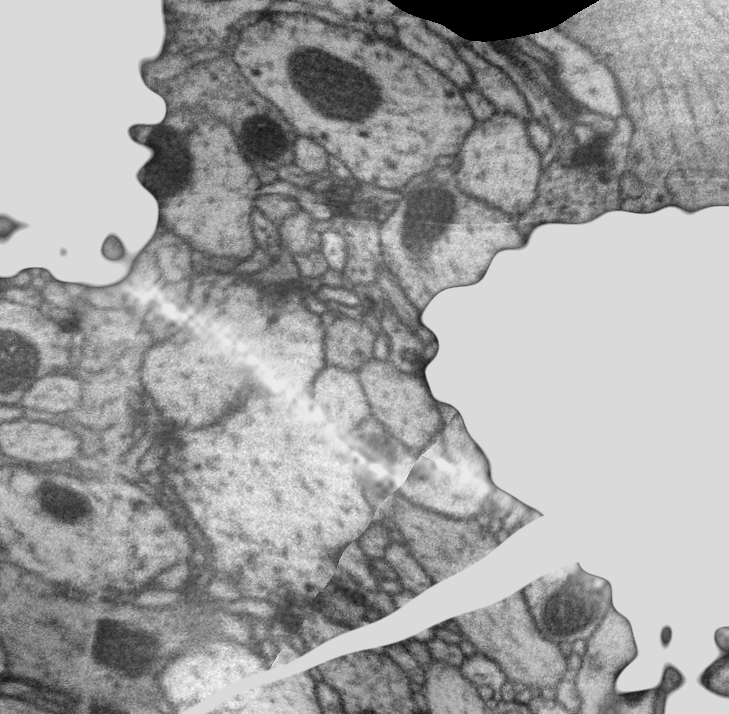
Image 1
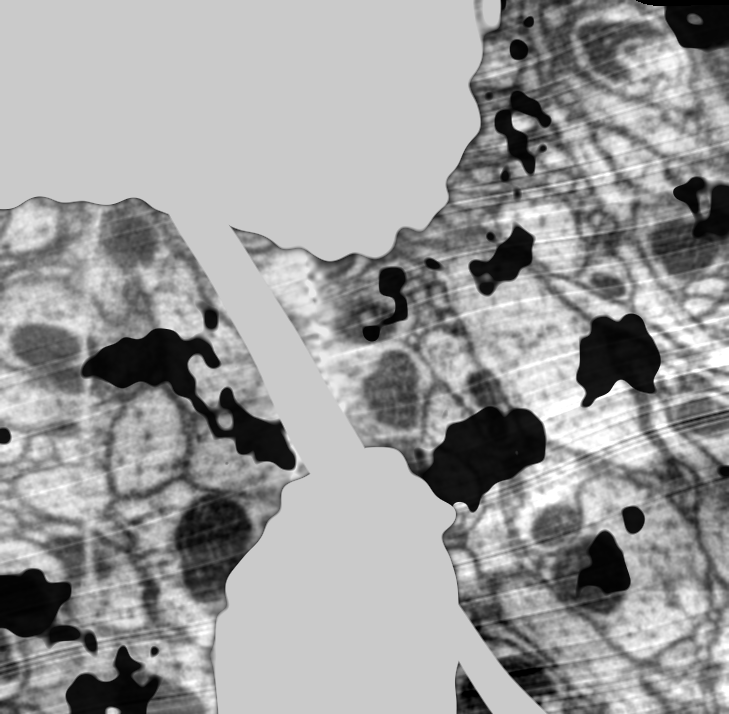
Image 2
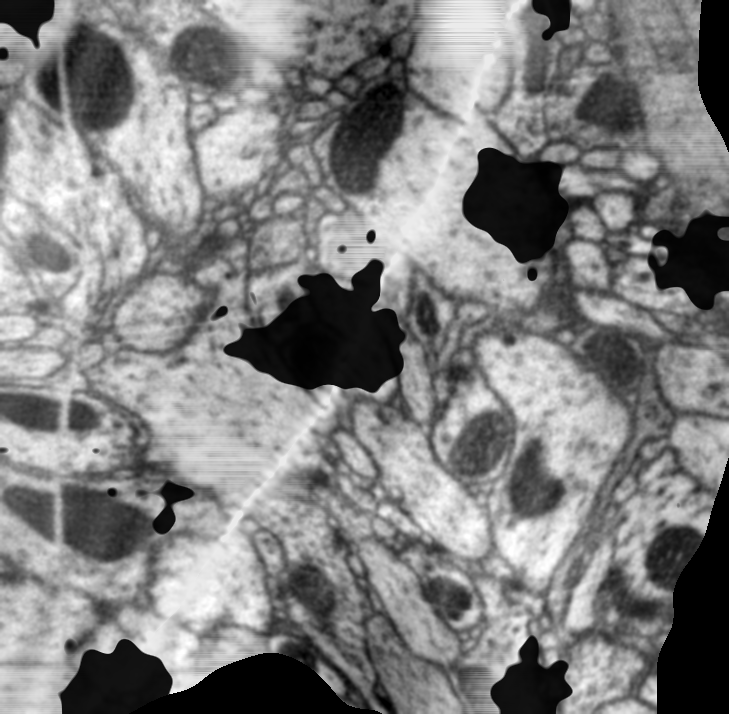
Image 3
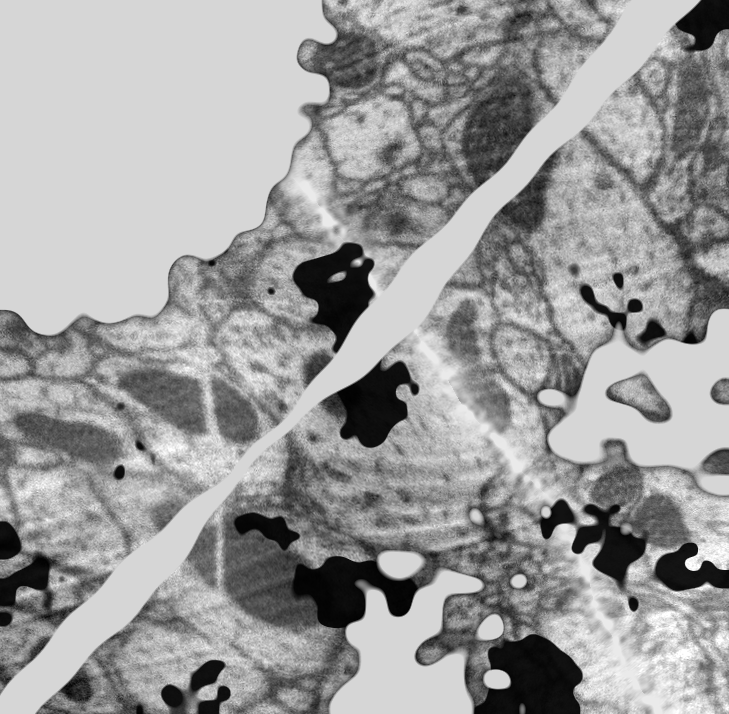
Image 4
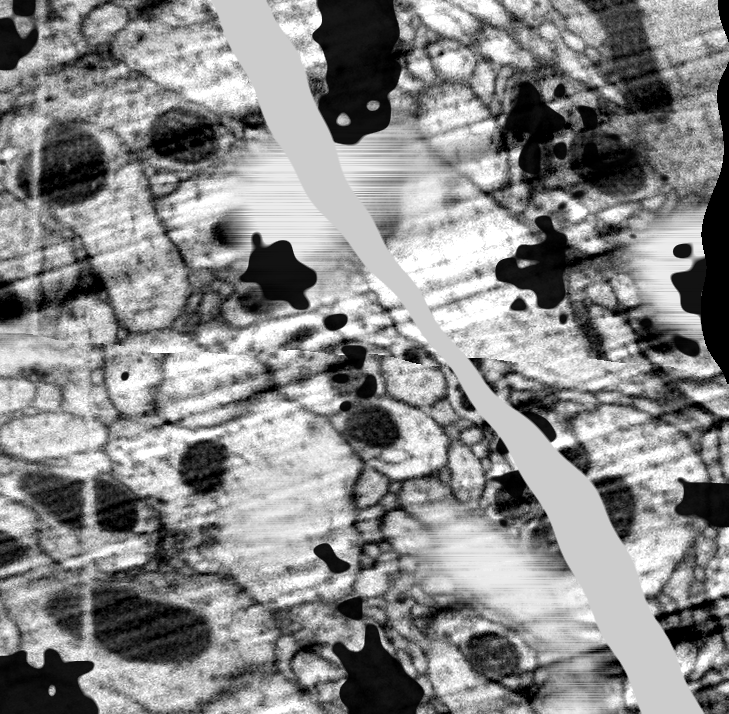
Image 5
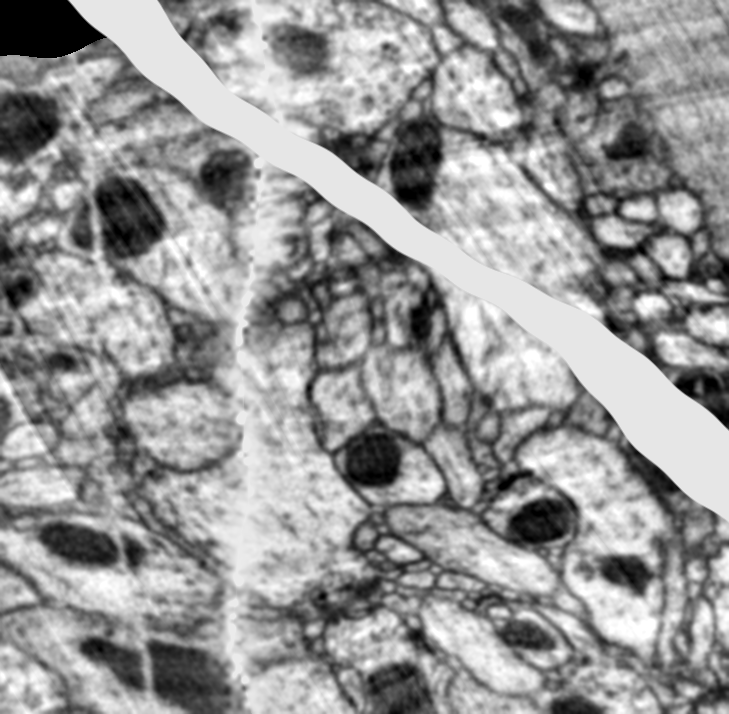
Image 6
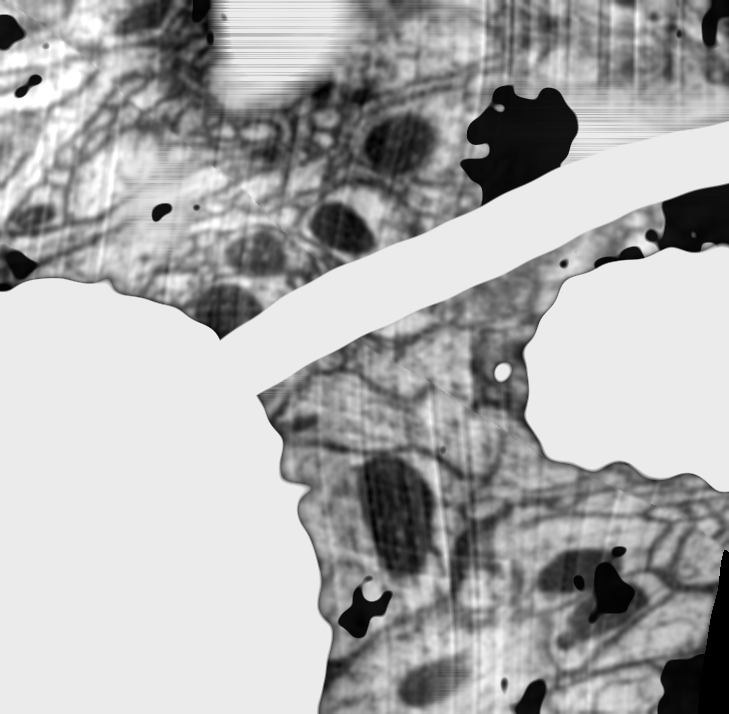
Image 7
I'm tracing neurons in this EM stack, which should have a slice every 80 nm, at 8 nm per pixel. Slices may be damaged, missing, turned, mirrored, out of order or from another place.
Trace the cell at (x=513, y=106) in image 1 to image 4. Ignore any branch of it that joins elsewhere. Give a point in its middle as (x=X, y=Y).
(x=617, y=2)

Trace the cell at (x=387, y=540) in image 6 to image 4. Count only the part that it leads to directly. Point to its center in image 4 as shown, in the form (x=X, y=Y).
(x=524, y=529)

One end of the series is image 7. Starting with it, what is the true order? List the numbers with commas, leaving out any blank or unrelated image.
7, 2, 5, 4, 3, 6, 1

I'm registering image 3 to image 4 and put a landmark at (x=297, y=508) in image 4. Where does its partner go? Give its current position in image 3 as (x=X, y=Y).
(x=142, y=475)

